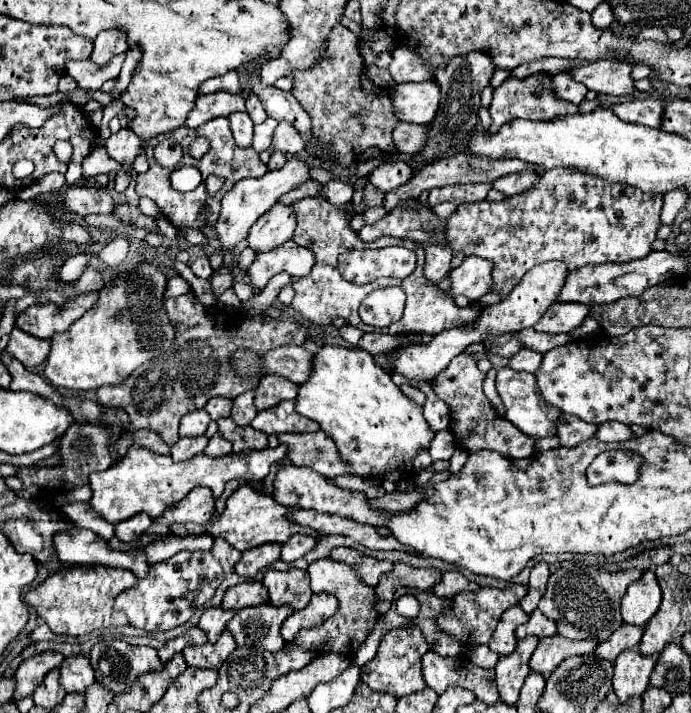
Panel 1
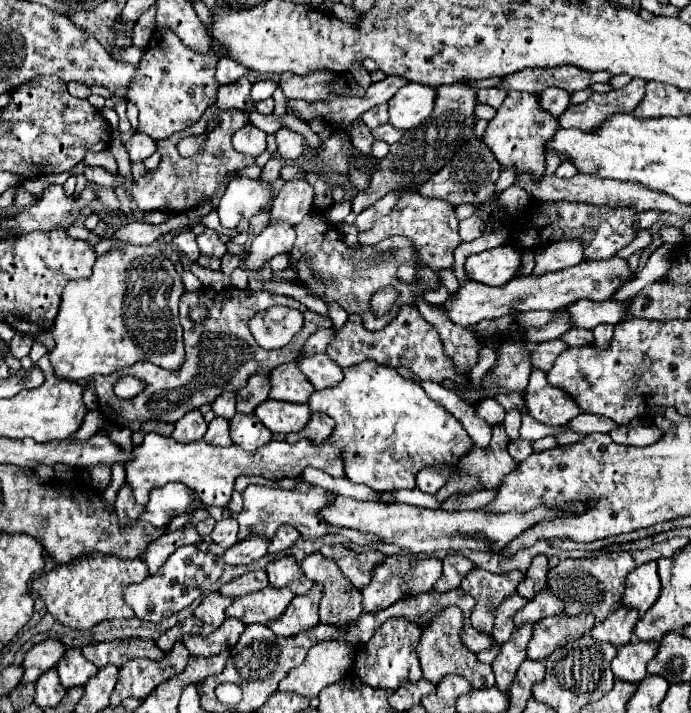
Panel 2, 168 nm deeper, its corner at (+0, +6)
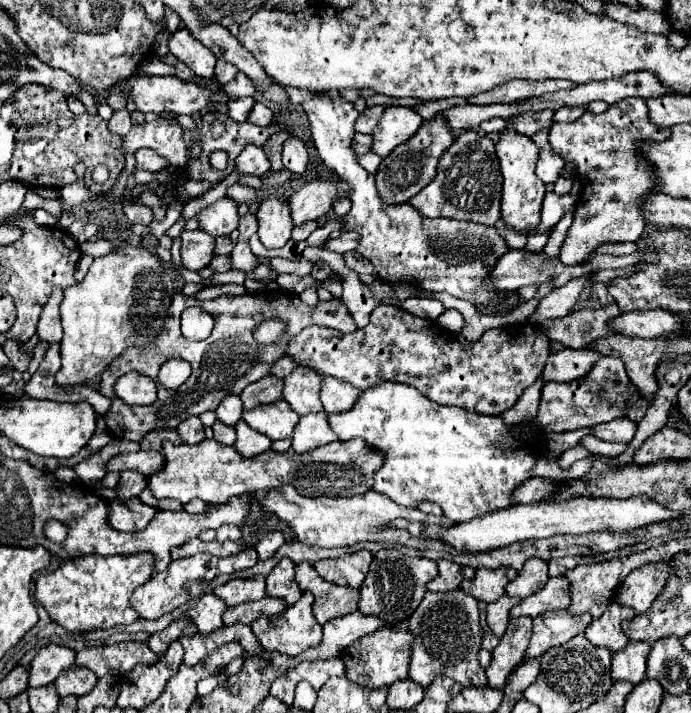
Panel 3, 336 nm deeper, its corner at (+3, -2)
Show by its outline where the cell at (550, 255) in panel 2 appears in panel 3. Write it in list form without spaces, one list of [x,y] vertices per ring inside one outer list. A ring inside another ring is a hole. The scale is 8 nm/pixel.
[[[620,100],[620,104],[612,104],[606,112],[594,114],[594,112],[584,112],[578,120],[574,122],[554,122],[550,132],[548,132],[548,142],[552,150],[556,150],[558,156],[562,156],[564,162],[570,162],[576,166],[578,176],[582,180],[582,194],[574,210],[574,222],[568,230],[568,236],[560,248],[560,262],[566,266],[576,266],[582,264],[586,258],[596,254],[596,250],[602,244],[620,244],[620,242],[636,242],[646,226],[644,216],[638,210],[638,202],[652,190],[654,174],[652,168],[640,160],[634,142],[636,140],[666,140],[668,130],[654,126],[648,120],[648,108],[646,100]]]

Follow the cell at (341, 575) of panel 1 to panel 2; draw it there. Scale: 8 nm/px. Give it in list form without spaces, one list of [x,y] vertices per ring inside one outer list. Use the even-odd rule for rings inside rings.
[[[311,554],[301,562],[303,572],[323,586],[319,618],[323,624],[347,624],[363,612],[361,592],[343,576],[333,560]]]

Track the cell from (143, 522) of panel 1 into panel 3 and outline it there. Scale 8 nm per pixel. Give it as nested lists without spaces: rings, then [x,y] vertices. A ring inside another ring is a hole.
[[[124,470],[120,474],[120,482],[118,482],[118,490],[116,490],[116,498],[114,500],[128,502],[130,498],[136,498],[144,488],[146,488],[144,474],[140,474],[136,470]]]

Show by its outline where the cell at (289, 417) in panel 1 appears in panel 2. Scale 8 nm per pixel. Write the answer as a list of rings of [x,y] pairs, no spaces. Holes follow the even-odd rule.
[[[265,400],[261,406],[257,406],[255,416],[271,430],[271,432],[299,432],[309,416],[311,410],[307,404],[287,404],[279,400]]]

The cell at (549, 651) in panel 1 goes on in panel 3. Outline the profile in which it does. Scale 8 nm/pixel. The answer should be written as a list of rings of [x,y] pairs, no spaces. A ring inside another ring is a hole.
[[[566,610],[544,612],[534,618],[534,634],[526,650],[526,658],[540,658],[548,648],[556,648],[572,640],[572,636],[586,630],[592,622],[592,616],[572,616]]]

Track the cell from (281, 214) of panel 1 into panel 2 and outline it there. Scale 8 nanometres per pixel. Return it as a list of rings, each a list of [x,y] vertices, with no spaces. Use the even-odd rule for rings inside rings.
[[[289,180],[281,186],[269,220],[287,220],[291,226],[297,226],[305,214],[315,208],[315,190],[305,180]]]

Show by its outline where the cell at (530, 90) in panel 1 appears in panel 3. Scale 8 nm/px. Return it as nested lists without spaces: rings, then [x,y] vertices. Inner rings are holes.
[[[508,120],[506,128],[500,132],[500,138],[496,142],[496,156],[500,162],[500,172],[504,178],[502,184],[502,220],[512,226],[514,230],[528,232],[540,222],[540,206],[542,198],[546,194],[544,182],[540,182],[534,174],[534,168],[540,158],[540,148],[536,148],[536,142],[530,136],[524,136],[512,128],[512,122]]]

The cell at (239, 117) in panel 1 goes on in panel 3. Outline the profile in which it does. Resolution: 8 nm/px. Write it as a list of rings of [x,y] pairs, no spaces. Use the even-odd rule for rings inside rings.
[[[246,144],[246,148],[236,158],[236,170],[252,176],[264,176],[270,170],[270,162],[260,146]]]

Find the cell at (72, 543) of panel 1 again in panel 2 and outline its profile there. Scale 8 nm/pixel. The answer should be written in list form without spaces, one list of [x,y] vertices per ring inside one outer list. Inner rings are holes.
[[[183,526],[179,530],[171,530],[167,534],[163,534],[159,540],[155,540],[155,544],[151,544],[151,548],[147,548],[147,556],[141,556],[141,558],[147,562],[149,572],[155,574],[177,548],[181,548],[185,544],[201,542],[201,540],[203,538],[197,534],[195,526]]]

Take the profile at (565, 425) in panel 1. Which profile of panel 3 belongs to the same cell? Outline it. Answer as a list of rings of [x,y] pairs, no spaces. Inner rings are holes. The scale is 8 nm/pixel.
[[[616,418],[612,422],[592,426],[592,434],[600,440],[606,440],[606,442],[628,444],[634,438],[634,432],[636,432],[636,422],[632,422],[628,418]]]

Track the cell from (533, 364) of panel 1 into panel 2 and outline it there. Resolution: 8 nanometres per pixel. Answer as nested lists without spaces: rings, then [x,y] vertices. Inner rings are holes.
[[[549,340],[543,344],[537,344],[535,350],[531,352],[531,364],[535,364],[537,370],[549,372],[555,364],[555,358],[565,352],[569,348],[569,344],[565,344],[563,340]]]

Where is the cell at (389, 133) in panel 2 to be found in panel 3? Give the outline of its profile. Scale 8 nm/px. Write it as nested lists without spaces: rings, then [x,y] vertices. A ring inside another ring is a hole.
[[[354,134],[354,142],[352,142],[352,148],[358,156],[366,154],[372,150],[372,136],[370,134]]]

